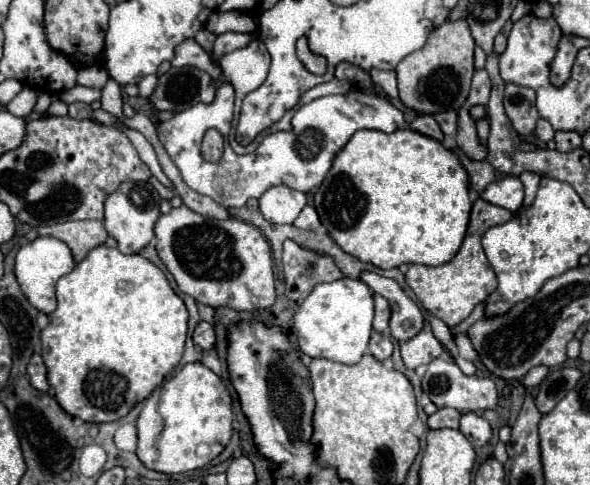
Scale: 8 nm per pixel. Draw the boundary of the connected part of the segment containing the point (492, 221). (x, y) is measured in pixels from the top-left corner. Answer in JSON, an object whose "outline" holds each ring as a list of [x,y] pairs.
{"outline":[[[479,198],[471,210],[469,228],[465,234],[467,238],[463,240],[459,252],[455,254],[455,258],[451,262],[441,264],[441,266],[423,266],[423,264],[409,266],[409,270],[405,274],[407,284],[417,294],[419,302],[423,304],[423,308],[427,312],[441,318],[447,326],[455,326],[455,324],[463,322],[473,312],[473,308],[477,304],[481,304],[497,288],[497,278],[495,278],[495,272],[483,252],[481,238],[489,228],[493,228],[497,224],[505,224],[511,218],[513,218],[513,214],[509,210],[493,206],[493,204]]]}

